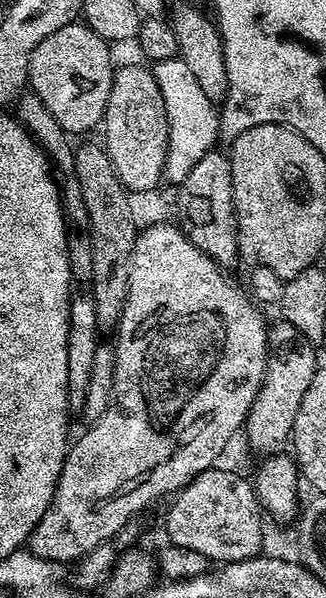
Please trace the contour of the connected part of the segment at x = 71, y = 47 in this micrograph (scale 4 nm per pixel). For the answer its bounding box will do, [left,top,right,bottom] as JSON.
[27,20,116,135]

